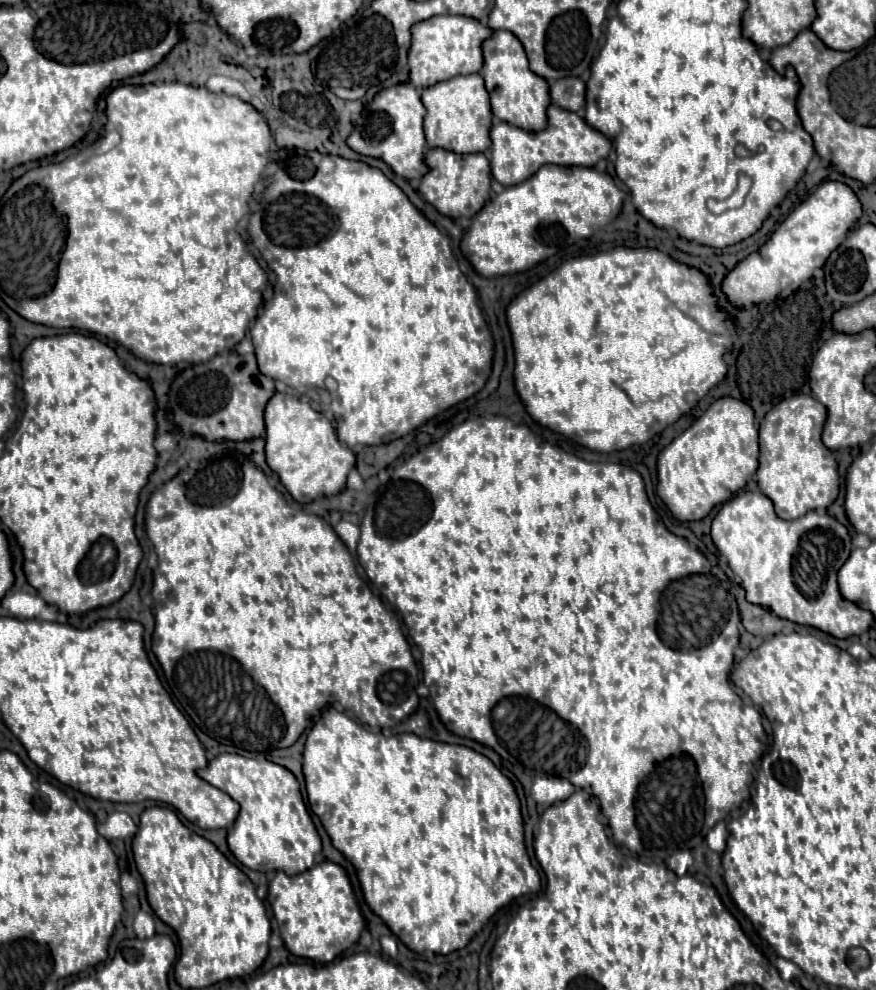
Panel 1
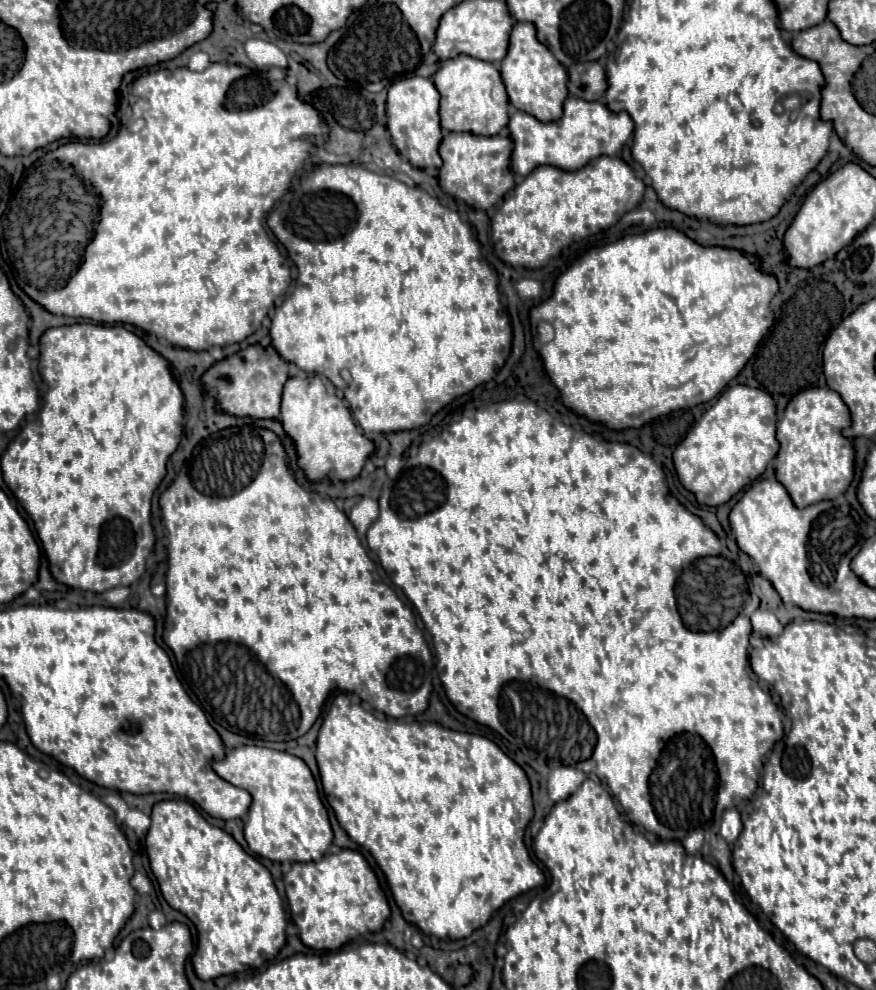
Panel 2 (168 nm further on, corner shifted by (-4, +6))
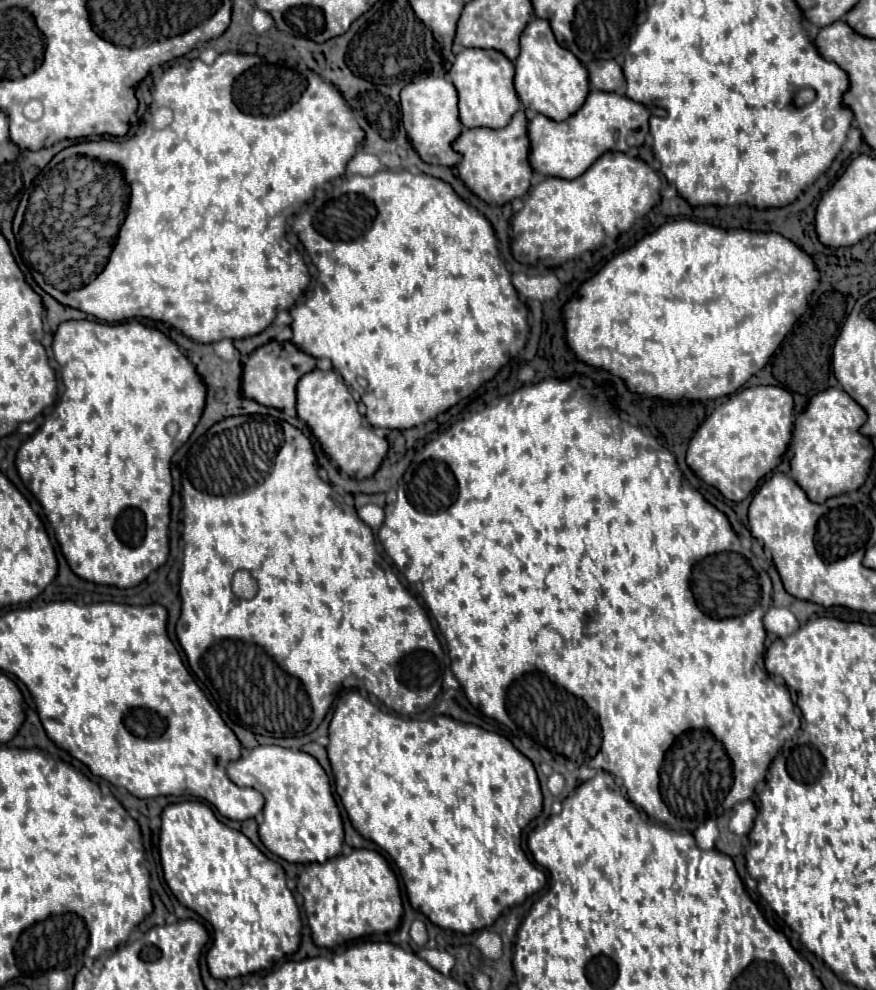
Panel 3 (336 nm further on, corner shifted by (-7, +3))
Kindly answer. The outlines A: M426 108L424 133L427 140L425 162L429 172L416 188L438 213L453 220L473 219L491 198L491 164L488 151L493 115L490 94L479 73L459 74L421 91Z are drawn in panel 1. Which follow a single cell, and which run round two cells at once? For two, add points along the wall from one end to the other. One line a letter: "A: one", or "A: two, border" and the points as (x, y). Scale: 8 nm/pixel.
A: two, border (428, 148), (443, 147), (458, 153), (479, 151), (487, 153)

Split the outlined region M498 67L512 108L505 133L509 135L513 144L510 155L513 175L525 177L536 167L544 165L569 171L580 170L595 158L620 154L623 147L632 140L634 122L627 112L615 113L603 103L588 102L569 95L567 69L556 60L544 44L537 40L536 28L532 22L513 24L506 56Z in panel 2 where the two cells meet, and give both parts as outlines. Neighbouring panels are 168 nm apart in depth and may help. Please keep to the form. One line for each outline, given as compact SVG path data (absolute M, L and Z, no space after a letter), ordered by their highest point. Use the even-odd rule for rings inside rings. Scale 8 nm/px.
M532 22L513 24L506 56L498 67L512 110L527 112L540 122L554 122L562 117L563 104L569 95L567 69L537 40Z
M568 95L563 104L562 117L554 122L540 122L534 116L521 110L512 110L509 115L506 134L509 135L513 147L510 155L510 168L513 175L527 176L536 167L549 165L562 168L562 170L575 171L589 164L591 160L600 156L620 154L623 147L632 140L634 122L627 112L615 113L600 102L588 102L576 96Z

